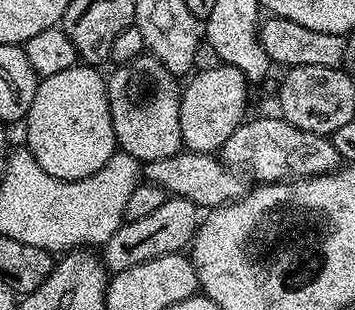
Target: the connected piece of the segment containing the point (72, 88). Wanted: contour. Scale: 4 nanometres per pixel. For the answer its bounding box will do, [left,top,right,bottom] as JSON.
[26,66,116,180]

